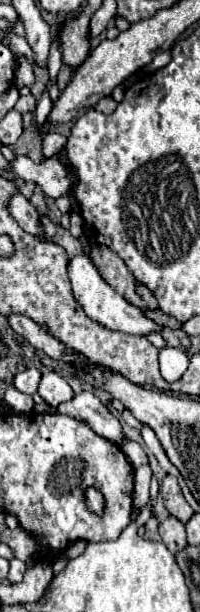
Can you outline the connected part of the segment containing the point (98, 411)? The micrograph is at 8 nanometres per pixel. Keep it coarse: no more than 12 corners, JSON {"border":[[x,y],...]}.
{"border":[[81,392],[55,410],[61,412],[119,444],[121,422],[93,392]]}

